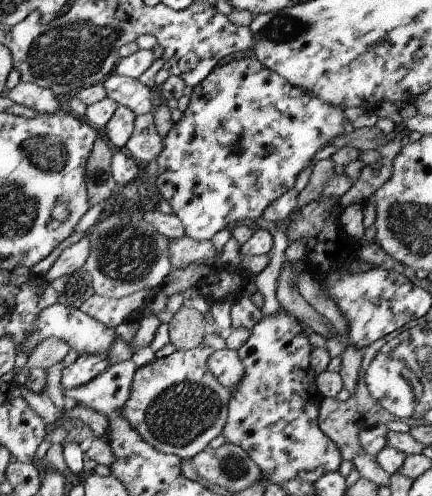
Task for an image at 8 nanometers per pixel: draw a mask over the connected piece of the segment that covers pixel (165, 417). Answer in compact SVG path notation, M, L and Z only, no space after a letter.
M202 344L189 350L176 350L166 357L154 358L149 363L139 367L132 376L129 396L122 408L122 415L127 419L131 428L151 448L165 454L172 454L184 460L194 457L201 452L209 440L222 431L230 390L219 384L218 380L206 367L207 357L213 352Z

